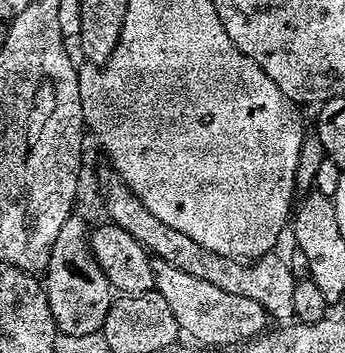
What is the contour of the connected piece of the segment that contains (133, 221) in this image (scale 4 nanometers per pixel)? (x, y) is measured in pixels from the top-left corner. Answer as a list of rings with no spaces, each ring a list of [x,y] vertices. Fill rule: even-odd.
[[[104,166],[97,172],[97,180],[101,183],[101,192],[105,195],[105,212],[108,219],[115,226],[119,226],[123,230],[127,230],[127,234],[131,234],[131,238],[135,238],[149,253],[150,257],[167,262],[170,266],[177,267],[178,270],[184,270],[186,274],[192,274],[194,278],[203,278],[203,282],[211,282],[211,286],[219,286],[219,290],[227,290],[227,294],[240,294],[242,298],[252,298],[254,302],[259,302],[259,306],[263,306],[263,310],[277,322],[289,322],[293,320],[293,311],[295,310],[294,295],[295,286],[298,277],[291,274],[288,259],[277,257],[277,254],[260,256],[257,260],[248,262],[243,260],[232,260],[226,256],[215,254],[211,250],[207,250],[203,246],[199,246],[199,242],[194,242],[192,238],[187,238],[187,234],[182,234],[180,230],[174,230],[172,226],[166,226],[163,222],[159,222],[159,218],[155,218],[155,214],[151,214],[151,210],[147,210],[147,206],[143,206],[143,202],[139,202],[139,198],[129,187],[127,182],[123,182],[123,178],[111,166]]]

